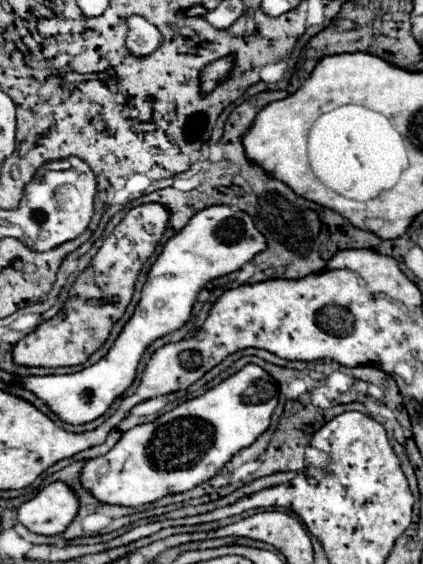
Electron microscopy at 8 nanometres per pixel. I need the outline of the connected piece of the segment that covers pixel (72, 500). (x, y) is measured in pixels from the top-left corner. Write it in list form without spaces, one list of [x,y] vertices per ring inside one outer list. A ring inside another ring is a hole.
[[[54,482],[18,508],[18,520],[34,534],[62,534],[78,514],[78,496],[70,486]]]

